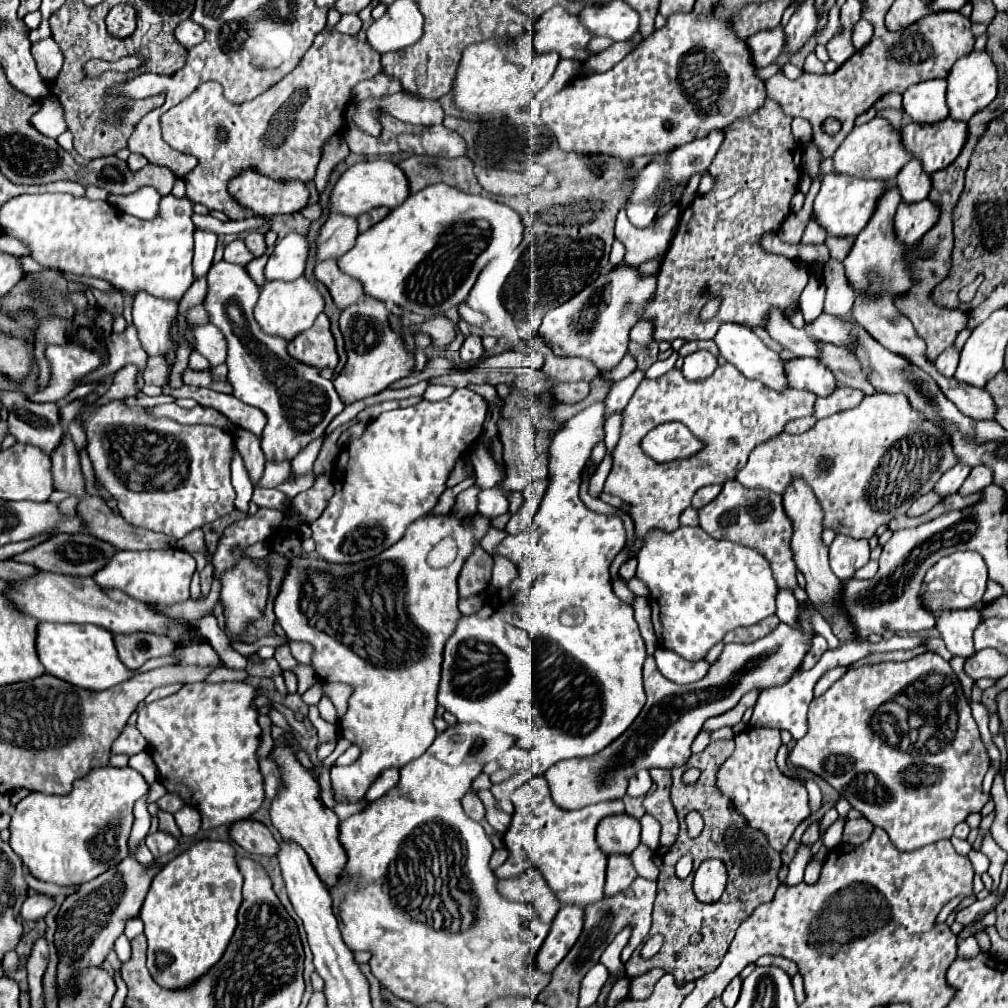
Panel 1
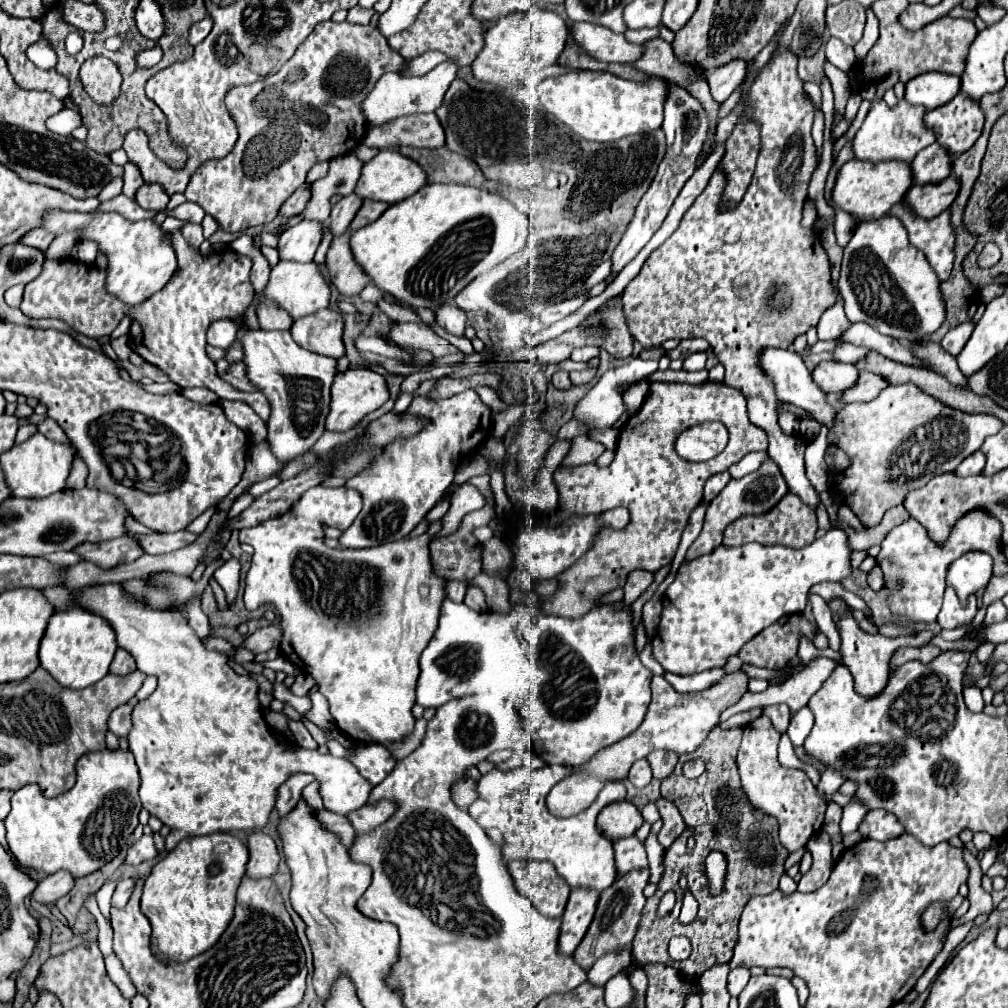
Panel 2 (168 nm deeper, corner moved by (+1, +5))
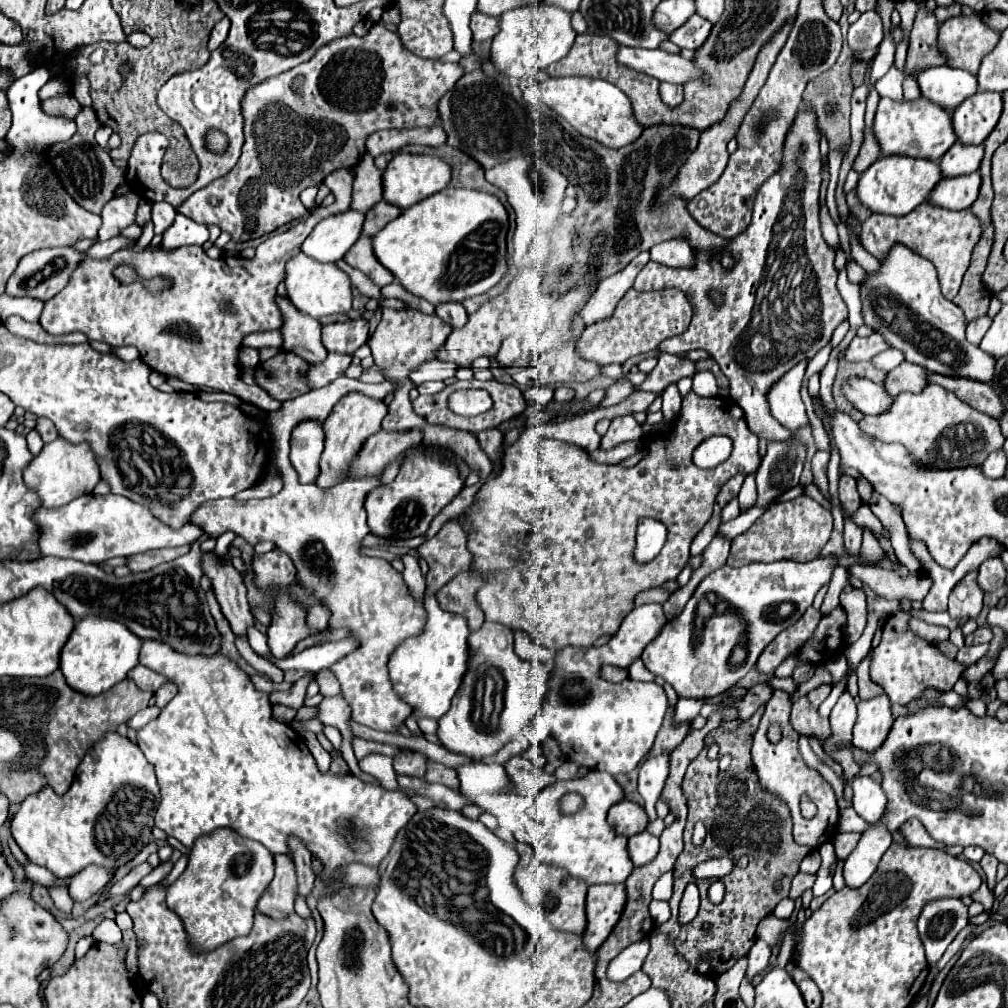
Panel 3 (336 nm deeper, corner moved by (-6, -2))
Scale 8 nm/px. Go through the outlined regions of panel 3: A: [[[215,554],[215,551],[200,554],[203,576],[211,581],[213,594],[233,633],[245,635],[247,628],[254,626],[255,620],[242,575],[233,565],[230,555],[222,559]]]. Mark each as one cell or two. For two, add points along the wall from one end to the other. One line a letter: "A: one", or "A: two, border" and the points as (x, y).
A: one

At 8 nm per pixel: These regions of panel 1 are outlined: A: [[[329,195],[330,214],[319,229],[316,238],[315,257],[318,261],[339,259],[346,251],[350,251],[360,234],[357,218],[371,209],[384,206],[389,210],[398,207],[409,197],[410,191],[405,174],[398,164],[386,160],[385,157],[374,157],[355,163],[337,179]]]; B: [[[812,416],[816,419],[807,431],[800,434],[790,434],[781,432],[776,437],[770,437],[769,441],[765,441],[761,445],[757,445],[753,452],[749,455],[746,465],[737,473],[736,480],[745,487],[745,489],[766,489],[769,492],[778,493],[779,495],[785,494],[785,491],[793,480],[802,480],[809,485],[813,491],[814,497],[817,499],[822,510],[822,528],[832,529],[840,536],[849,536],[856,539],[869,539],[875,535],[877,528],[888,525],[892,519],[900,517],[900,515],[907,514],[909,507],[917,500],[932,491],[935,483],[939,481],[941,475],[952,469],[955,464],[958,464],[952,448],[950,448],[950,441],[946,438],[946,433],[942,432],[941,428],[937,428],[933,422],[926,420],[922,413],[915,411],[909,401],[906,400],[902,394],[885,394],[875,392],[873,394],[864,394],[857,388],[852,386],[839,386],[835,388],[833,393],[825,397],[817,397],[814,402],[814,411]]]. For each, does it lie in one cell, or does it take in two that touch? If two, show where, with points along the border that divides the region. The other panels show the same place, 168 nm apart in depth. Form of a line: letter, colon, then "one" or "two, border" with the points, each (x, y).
A: two, border (331, 212), (344, 215), (356, 218)
B: two, border (864, 394), (855, 406), (816, 420)

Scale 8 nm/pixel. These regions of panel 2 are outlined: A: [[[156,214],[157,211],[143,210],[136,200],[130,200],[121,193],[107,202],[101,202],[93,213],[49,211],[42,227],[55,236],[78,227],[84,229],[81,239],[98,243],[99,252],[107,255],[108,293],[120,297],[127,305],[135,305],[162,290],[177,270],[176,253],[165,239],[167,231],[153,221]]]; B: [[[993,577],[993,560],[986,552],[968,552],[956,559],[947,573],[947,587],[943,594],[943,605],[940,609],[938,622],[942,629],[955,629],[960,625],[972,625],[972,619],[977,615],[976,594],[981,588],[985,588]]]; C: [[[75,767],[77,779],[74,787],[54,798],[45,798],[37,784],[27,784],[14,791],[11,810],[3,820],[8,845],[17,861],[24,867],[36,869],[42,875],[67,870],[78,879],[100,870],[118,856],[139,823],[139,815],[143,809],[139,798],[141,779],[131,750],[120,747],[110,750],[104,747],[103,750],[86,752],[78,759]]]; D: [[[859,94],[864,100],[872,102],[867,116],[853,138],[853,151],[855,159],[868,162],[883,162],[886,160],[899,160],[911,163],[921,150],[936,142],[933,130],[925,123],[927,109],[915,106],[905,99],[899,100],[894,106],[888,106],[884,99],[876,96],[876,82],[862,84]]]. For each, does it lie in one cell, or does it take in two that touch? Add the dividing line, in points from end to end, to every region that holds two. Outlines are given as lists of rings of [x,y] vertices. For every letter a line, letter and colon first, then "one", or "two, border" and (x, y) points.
A: two, border (94, 213), (117, 211), (131, 220), (152, 219)
B: two, border (947, 585), (953, 588), (955, 594), (962, 601), (969, 595), (973, 595)
C: one
D: one

